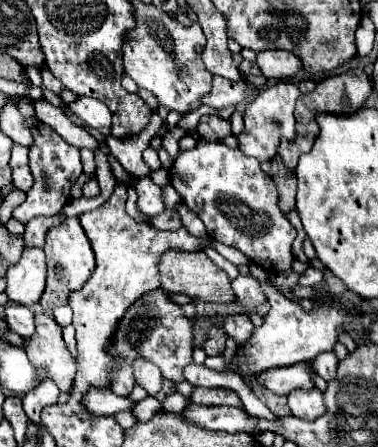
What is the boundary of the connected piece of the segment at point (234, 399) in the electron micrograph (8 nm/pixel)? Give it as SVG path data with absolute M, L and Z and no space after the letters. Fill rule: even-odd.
M196 388L190 400L196 404L204 404L204 406L238 406L238 408L244 408L238 394L234 394L232 390L226 390L226 388Z

